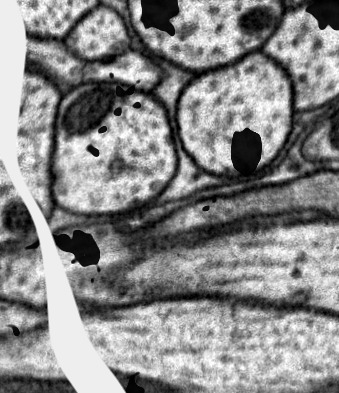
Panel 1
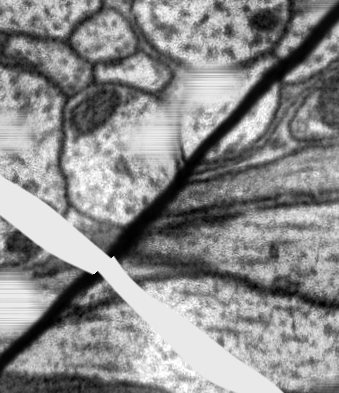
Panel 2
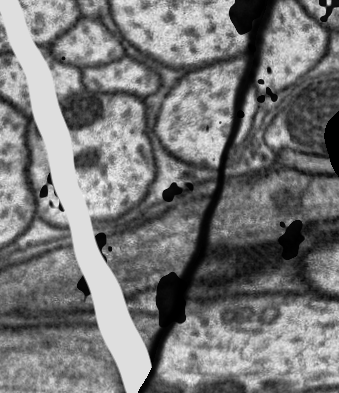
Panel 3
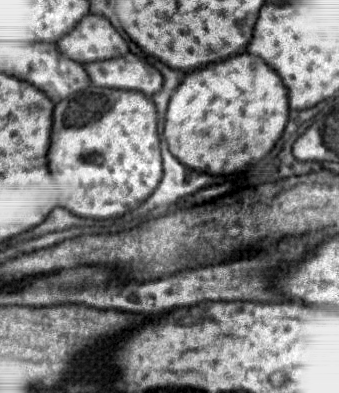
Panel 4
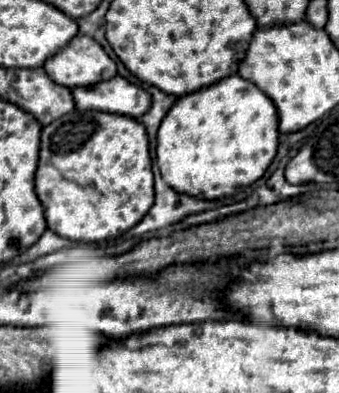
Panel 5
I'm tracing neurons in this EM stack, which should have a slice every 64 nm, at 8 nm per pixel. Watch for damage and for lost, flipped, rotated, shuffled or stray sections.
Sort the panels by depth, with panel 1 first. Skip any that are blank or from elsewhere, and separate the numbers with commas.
1, 2, 5, 4, 3

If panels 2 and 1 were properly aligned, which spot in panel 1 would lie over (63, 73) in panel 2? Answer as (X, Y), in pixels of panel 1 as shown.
(61, 70)

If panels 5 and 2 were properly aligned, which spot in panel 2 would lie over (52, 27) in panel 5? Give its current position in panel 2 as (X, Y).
(80, 0)

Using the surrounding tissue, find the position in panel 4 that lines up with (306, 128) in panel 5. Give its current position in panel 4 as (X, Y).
(315, 107)

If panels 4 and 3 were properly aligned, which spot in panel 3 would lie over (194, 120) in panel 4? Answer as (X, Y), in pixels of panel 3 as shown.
(190, 118)

